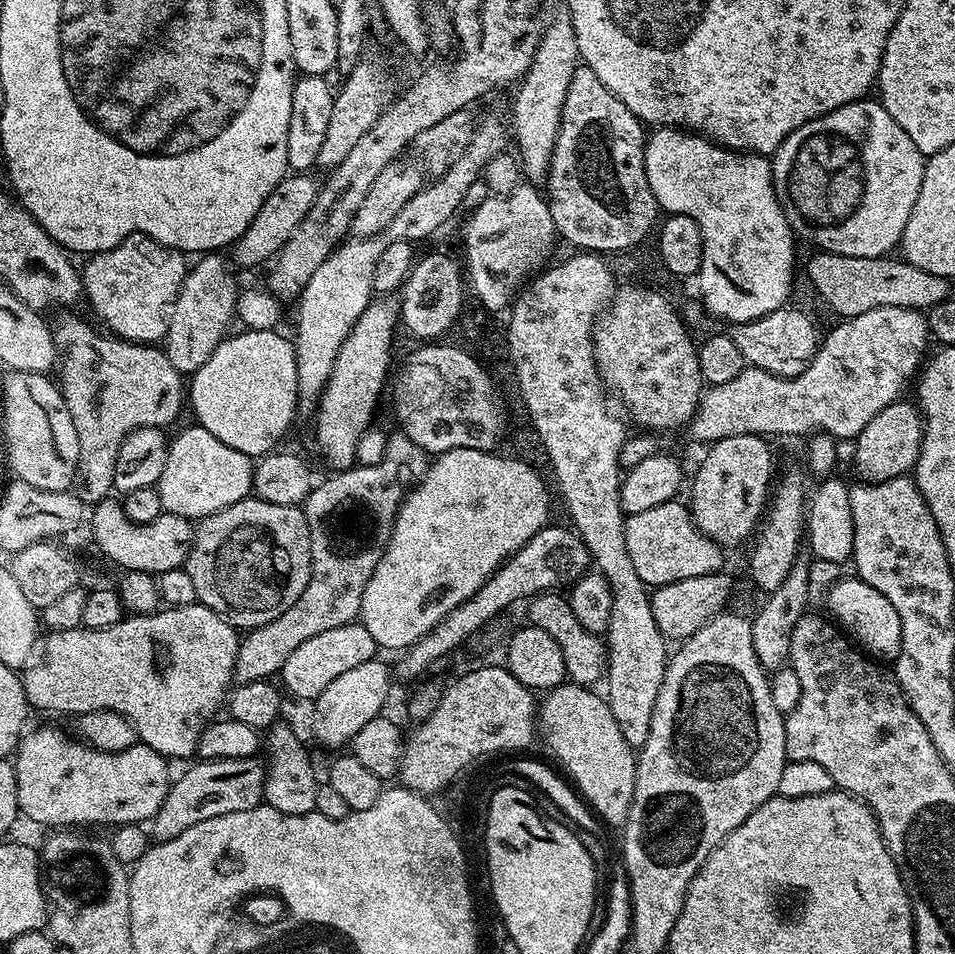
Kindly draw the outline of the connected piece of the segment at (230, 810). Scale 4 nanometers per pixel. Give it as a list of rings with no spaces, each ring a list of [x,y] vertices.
[[[226,758],[225,760],[200,760],[193,768],[188,768],[180,777],[173,779],[168,785],[168,793],[158,806],[158,810],[150,821],[150,836],[153,841],[178,838],[182,830],[190,830],[190,826],[198,826],[198,822],[206,822],[206,818],[218,818],[218,814],[234,814],[234,810],[250,810],[257,808],[264,798],[264,769],[256,758]]]

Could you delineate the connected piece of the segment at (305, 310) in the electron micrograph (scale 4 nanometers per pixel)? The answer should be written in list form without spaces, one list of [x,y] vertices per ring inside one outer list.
[[[488,116],[477,123],[474,134],[470,138],[470,144],[462,153],[462,158],[446,170],[446,174],[435,177],[432,184],[425,183],[415,192],[394,214],[390,226],[386,226],[381,235],[361,236],[348,238],[335,248],[314,270],[310,282],[302,290],[298,298],[296,308],[296,336],[294,335],[294,347],[296,350],[296,369],[298,370],[298,408],[301,413],[315,413],[320,393],[324,391],[326,382],[334,370],[334,362],[338,358],[338,350],[342,350],[342,342],[350,334],[354,322],[362,318],[362,310],[374,299],[372,283],[374,282],[374,266],[378,258],[382,258],[382,250],[390,242],[411,240],[419,242],[427,236],[432,236],[456,211],[461,211],[466,190],[475,180],[481,179],[486,162],[505,151],[510,144],[510,132],[496,116]]]

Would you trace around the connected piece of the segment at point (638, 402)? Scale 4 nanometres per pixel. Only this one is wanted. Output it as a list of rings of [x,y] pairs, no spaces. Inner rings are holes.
[[[631,283],[613,291],[610,303],[597,316],[592,329],[592,345],[596,347],[596,368],[600,372],[600,379],[605,389],[624,403],[629,416],[627,419],[633,425],[641,424],[644,427],[641,429],[653,433],[664,432],[667,428],[680,428],[683,424],[684,427],[691,425],[692,415],[696,413],[706,388],[702,370],[698,366],[697,341],[692,341],[693,333],[689,326],[684,323],[678,308],[664,297],[663,291]]]

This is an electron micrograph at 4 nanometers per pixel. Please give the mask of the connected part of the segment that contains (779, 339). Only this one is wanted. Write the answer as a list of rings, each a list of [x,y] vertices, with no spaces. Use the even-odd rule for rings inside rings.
[[[791,306],[778,308],[766,316],[755,317],[750,323],[730,324],[726,335],[741,351],[745,363],[786,378],[804,372],[820,344],[820,332],[817,332],[813,320]]]

